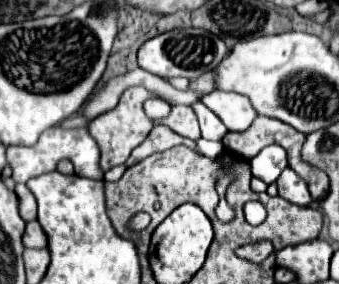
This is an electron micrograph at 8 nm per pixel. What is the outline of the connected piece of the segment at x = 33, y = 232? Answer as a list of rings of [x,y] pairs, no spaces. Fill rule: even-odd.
[[[28,222],[28,224],[26,224],[24,246],[26,246],[26,248],[46,248],[46,234],[44,234],[44,230],[40,228],[38,222]]]

